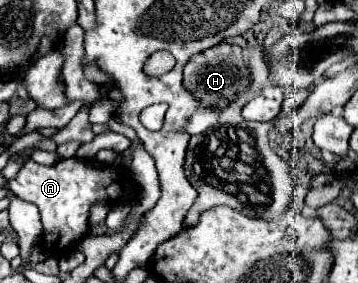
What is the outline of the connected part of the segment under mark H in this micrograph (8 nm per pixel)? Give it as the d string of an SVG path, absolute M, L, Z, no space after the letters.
M221 42L219 46L213 46L209 50L195 54L183 68L183 82L185 82L183 84L185 90L193 98L197 98L201 102L201 106L213 108L213 110L225 110L231 102L237 100L237 96L241 92L245 92L245 88L251 82L249 80L249 68L245 64L241 46Z

